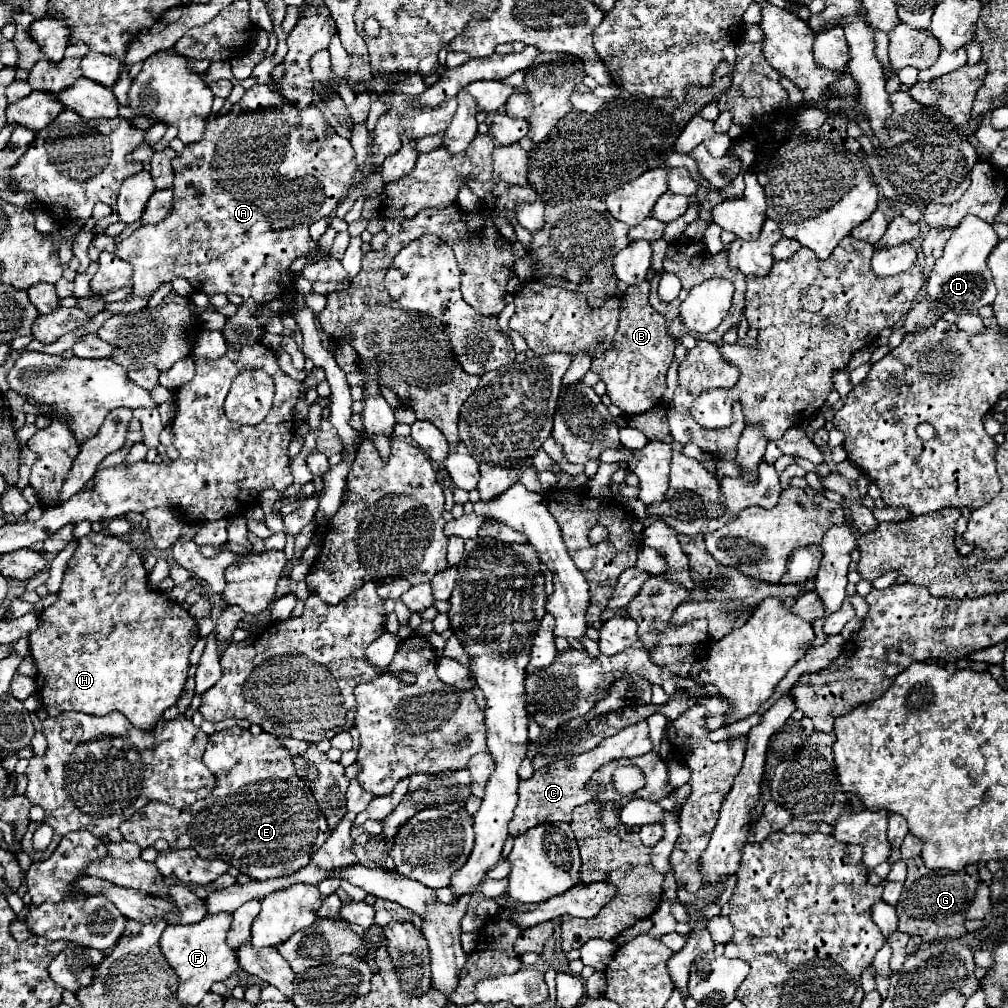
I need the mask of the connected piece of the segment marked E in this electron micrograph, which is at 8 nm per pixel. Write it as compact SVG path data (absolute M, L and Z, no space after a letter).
M230 727L224 731L216 731L210 735L210 743L202 757L205 765L218 777L218 787L198 803L174 809L166 803L146 803L140 811L136 811L126 823L122 823L120 833L130 843L146 843L152 847L156 839L166 839L172 849L194 847L200 857L220 859L230 867L236 867L240 873L246 873L252 879L266 881L274 877L288 877L306 867L318 847L324 845L330 835L330 827L326 817L318 809L318 803L312 791L294 775L292 755L278 741L278 737L270 733L252 735L248 729Z

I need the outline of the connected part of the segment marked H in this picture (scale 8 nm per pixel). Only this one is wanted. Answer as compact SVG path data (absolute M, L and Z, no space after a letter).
M90 533L82 539L78 539L78 547L74 551L74 557L72 557L72 561L64 573L58 601L54 605L46 607L38 615L38 619L40 619L40 623L38 623L36 631L30 633L30 651L38 663L36 693L38 693L42 705L50 717L58 715L60 711L80 711L86 715L106 715L110 711L120 711L128 717L130 723L134 723L134 727L150 729L150 727L154 727L154 723L162 717L162 713L168 707L176 705L176 701L182 693L182 687L186 683L186 677L188 677L188 667L190 667L188 655L198 641L198 627L196 627L196 621L188 615L188 611L184 611L176 601L168 601L168 597L162 591L154 591L148 587L148 573L142 565L142 557L136 553L134 547L130 547L130 543L126 543L118 537L106 535L106 533Z

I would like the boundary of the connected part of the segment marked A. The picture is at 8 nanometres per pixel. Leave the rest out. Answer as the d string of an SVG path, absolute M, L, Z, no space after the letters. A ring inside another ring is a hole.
M254 85L252 89L248 89L244 93L244 97L240 99L238 105L233 105L226 115L218 115L216 119L208 121L204 137L198 143L190 143L180 155L176 155L172 159L172 165L174 165L174 209L170 211L170 215L164 221L160 221L156 225L142 225L140 229L136 229L130 237L120 241L118 249L116 249L116 257L128 261L132 265L132 269L134 269L130 295L134 295L134 297L152 297L160 289L160 285L170 283L174 277L188 279L192 289L200 291L200 293L208 293L208 295L236 293L240 297L244 297L244 303L240 305L236 315L232 315L227 319L227 323L222 330L226 343L228 345L230 343L258 343L262 339L262 335L264 335L264 325L266 325L266 319L270 315L294 313L294 309L296 309L294 303L292 303L294 285L290 285L294 281L294 277L288 271L288 267L296 257L302 257L302 255L310 253L310 249L312 249L312 241L308 241L310 239L308 237L310 223L332 215L336 205L338 205L338 201L340 201L340 197L346 195L346 191L350 187L350 175L354 173L354 151L352 151L348 139L338 137L334 129L328 129L328 121L326 121L326 117L320 113L320 109L316 105L310 105L304 111L304 115L298 115L298 113L294 113L294 107L288 107L288 103L284 103L284 99L272 87ZM240 327L244 327L248 333L236 333Z

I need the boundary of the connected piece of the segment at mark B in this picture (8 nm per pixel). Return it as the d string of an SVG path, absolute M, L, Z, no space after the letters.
M648 281L630 285L626 289L620 309L620 325L612 347L602 355L596 355L590 367L590 371L600 375L600 381L606 383L606 395L610 401L626 415L638 415L658 403L666 389L666 371L672 365L676 345L666 329L666 319L662 319L662 315L650 307L648 291Z

